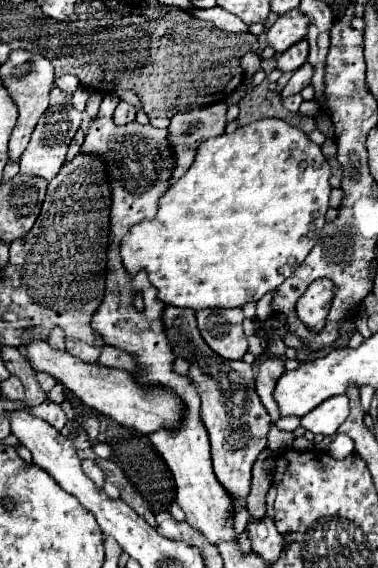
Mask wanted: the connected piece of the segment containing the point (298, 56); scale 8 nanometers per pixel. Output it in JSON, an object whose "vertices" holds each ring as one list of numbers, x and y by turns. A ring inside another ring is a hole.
{"vertices":[[298,42,296,46,290,46,288,52,282,52,276,58,276,68,280,72,294,72,308,60,308,42]]}

